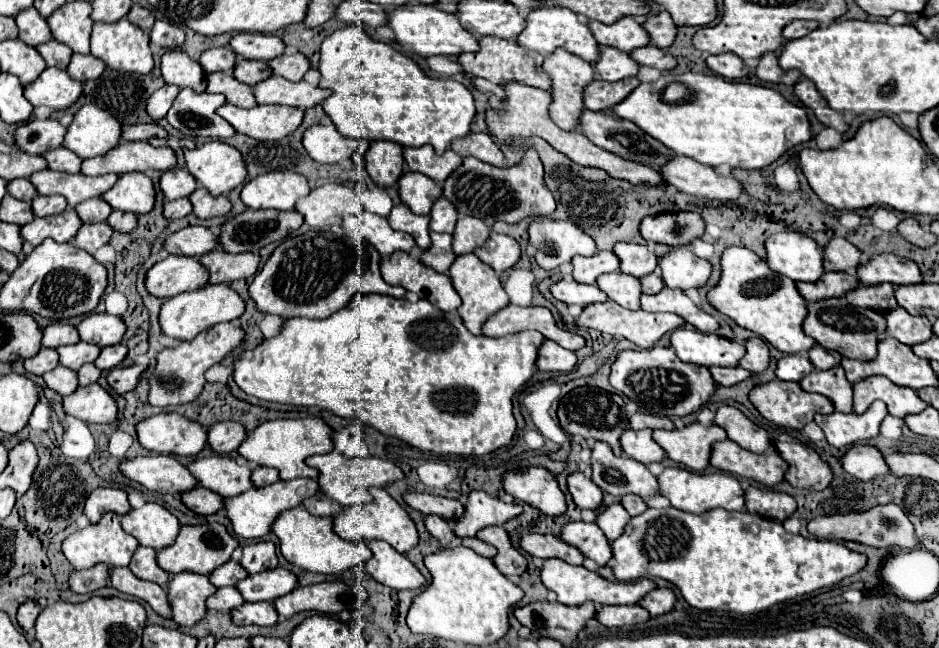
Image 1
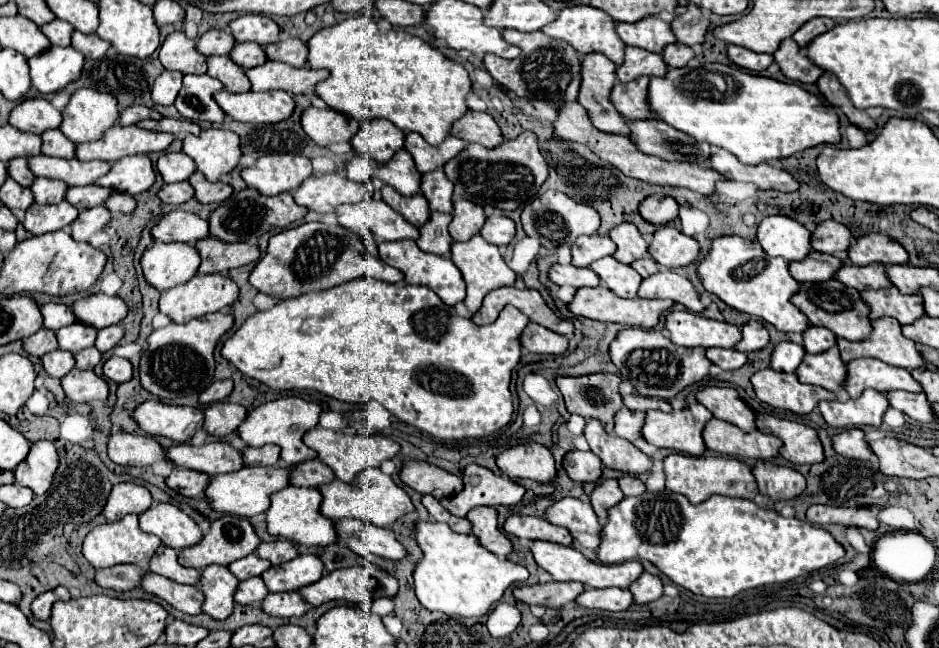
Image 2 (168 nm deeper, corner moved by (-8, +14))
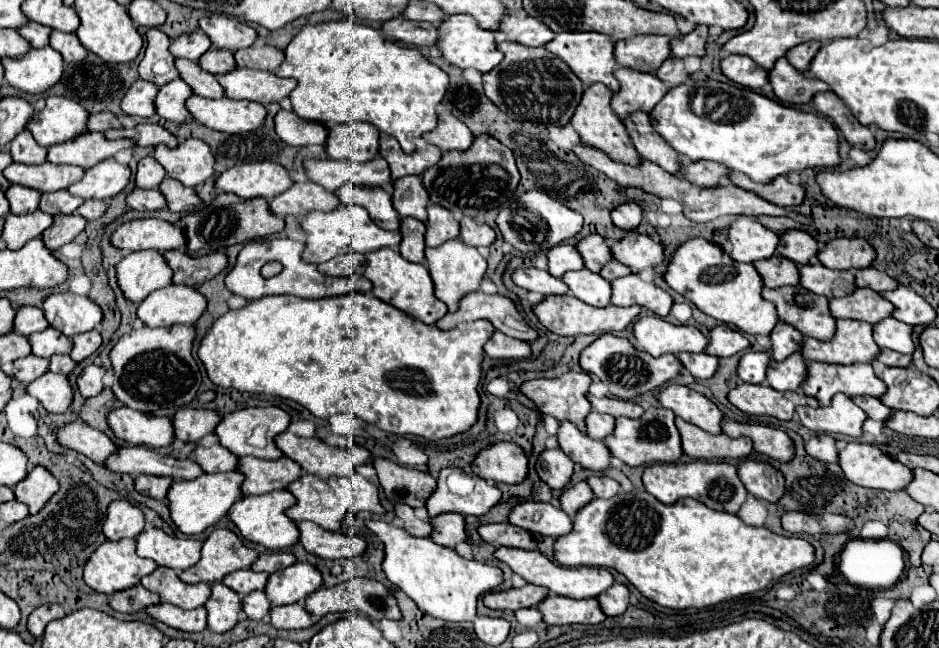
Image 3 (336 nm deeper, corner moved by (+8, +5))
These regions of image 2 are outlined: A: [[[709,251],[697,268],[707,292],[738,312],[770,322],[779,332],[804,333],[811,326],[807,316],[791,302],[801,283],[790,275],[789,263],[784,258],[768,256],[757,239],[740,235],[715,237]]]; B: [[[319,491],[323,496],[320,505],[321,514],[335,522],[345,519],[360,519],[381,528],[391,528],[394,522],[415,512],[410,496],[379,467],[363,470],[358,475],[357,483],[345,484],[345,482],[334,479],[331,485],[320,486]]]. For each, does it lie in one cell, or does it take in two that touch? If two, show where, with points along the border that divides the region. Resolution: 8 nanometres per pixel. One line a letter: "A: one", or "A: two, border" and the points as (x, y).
A: one
B: one

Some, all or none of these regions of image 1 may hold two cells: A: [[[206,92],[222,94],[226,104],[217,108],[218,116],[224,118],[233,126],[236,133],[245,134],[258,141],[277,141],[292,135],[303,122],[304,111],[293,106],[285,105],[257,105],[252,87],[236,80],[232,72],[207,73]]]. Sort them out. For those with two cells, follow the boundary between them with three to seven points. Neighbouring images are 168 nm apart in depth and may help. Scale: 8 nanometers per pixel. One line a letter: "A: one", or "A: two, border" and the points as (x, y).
A: two, border (226, 103), (232, 103), (242, 108), (257, 105)

